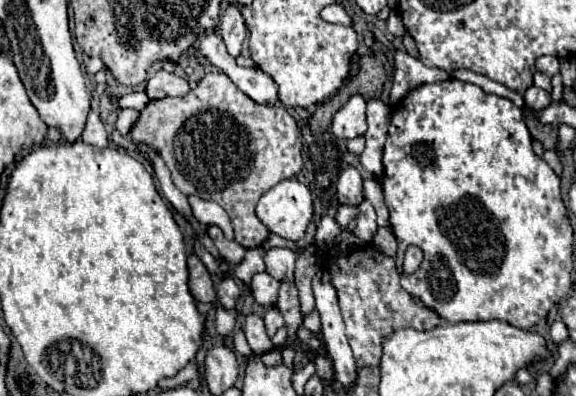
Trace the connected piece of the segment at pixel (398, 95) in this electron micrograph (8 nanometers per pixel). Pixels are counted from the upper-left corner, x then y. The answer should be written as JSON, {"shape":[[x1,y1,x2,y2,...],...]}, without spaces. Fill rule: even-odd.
{"shape":[[394,51,394,81,388,97,388,105,394,107,406,93,424,83,438,83,450,79,446,71,436,67,426,67,422,61,410,57,406,51]]}

